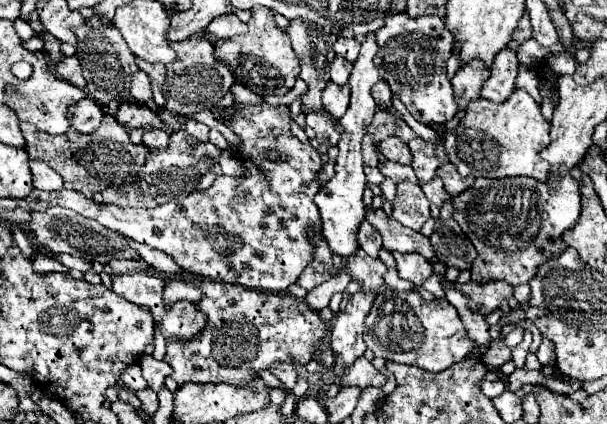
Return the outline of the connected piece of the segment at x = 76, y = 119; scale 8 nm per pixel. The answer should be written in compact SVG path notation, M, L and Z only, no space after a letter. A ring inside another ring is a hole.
M84 98L80 102L76 102L72 108L72 126L80 132L80 134L92 134L100 122L102 122L102 108L90 100L90 98Z

